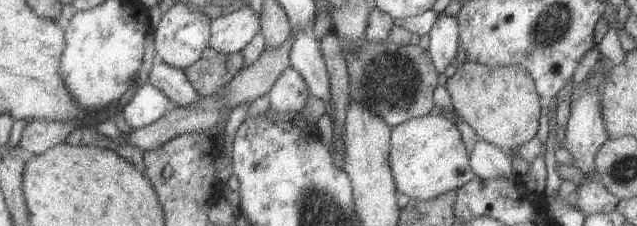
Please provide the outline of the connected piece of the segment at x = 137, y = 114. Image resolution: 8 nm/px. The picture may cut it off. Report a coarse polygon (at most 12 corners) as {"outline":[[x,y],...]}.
{"outline":[[149,82],[121,109],[131,129],[166,113],[169,98]]}

